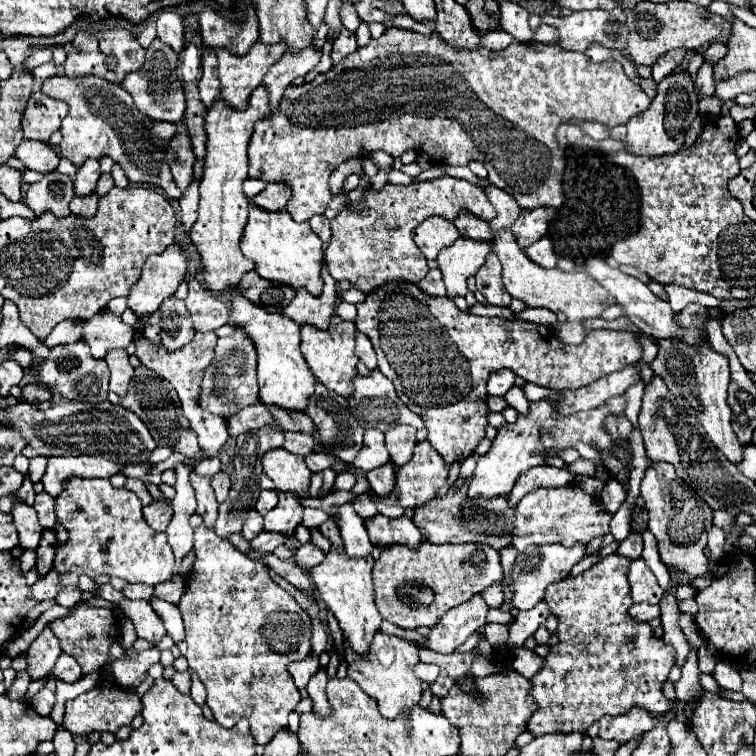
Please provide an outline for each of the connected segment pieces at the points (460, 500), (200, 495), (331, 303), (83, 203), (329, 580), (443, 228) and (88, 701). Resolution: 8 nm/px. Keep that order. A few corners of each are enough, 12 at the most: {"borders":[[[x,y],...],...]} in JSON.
{"borders":[[[467,483],[417,507],[431,543],[511,545],[507,495],[467,501]],[[191,473],[197,513],[213,529],[217,507],[211,477]],[[323,265],[323,295],[297,291],[283,315],[329,329],[337,283]],[[97,193],[73,197],[69,203],[71,215],[95,217]],[[337,525],[311,571],[347,643],[367,655],[383,621],[375,607],[375,561],[347,557]],[[429,217],[413,231],[423,257],[435,259],[459,231],[443,217]],[[99,679],[65,703],[73,735],[117,733],[143,709],[133,687]]]}

